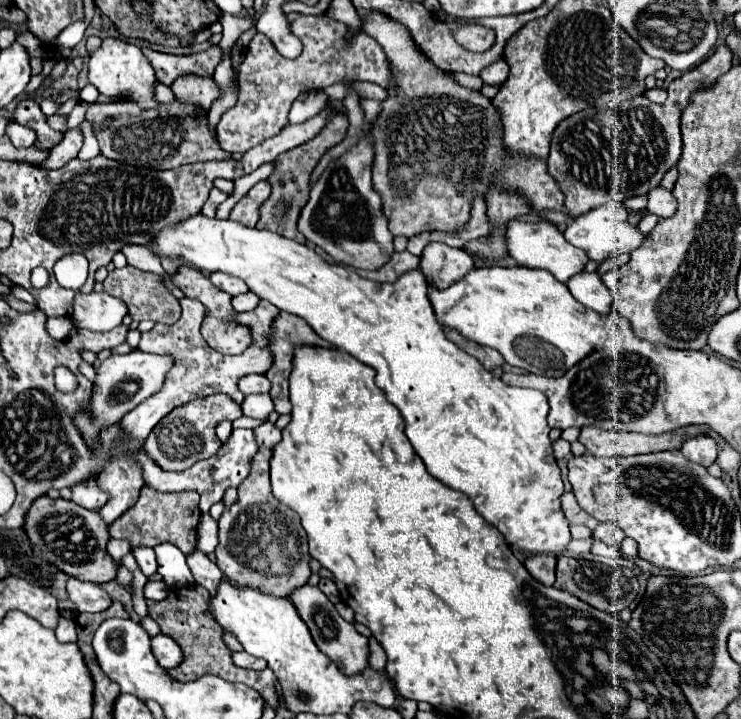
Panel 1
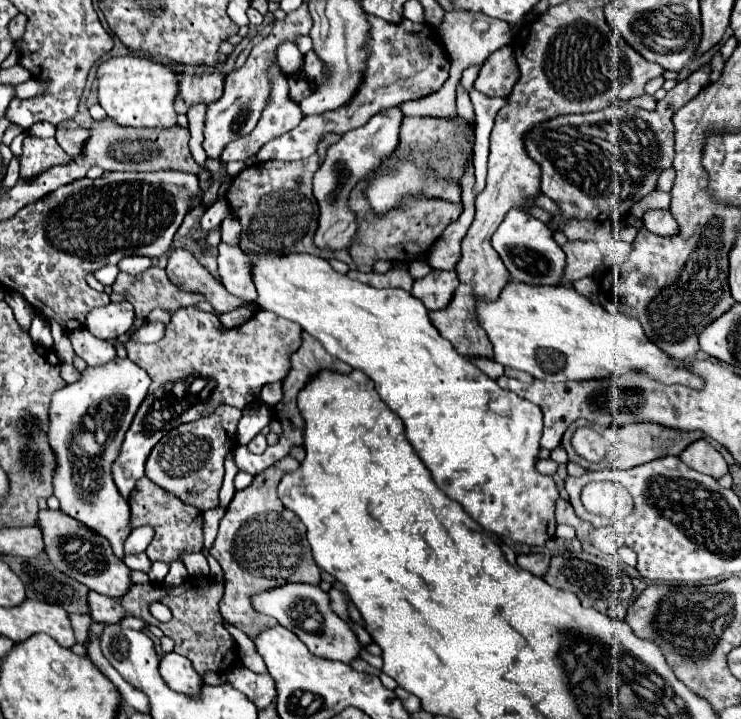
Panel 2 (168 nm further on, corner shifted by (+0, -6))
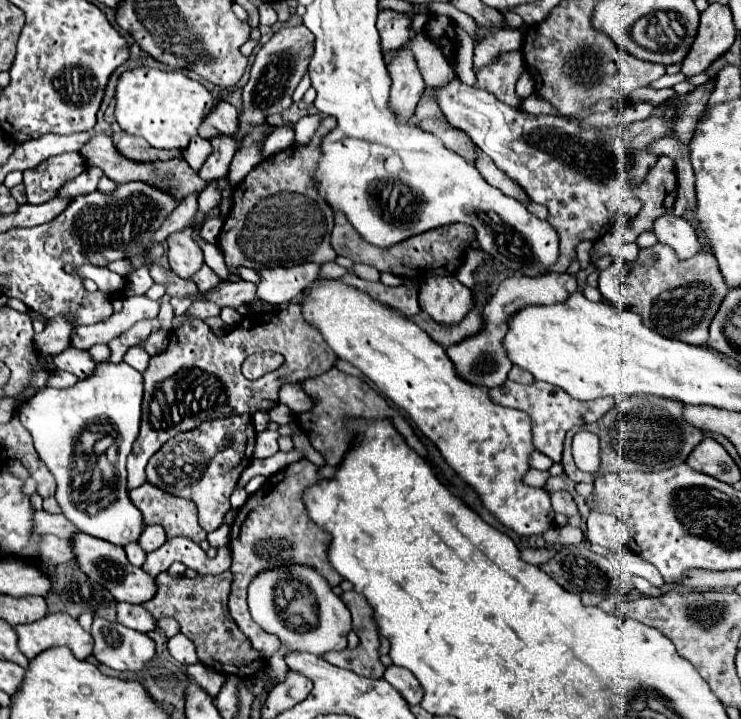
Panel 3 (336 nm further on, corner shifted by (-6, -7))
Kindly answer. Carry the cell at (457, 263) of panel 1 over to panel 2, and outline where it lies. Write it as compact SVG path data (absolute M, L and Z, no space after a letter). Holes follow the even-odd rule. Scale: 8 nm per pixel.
M431 270L421 280L415 280L411 294L417 300L421 300L429 310L441 310L451 302L457 286L459 286L459 280L455 270L451 272Z

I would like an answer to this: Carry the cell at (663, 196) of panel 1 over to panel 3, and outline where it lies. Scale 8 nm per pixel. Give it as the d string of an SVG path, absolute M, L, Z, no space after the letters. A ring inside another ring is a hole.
M673 213L657 217L655 225L653 225L653 233L657 235L659 243L673 247L677 251L679 259L689 259L703 247L697 241L697 235L695 235L695 229L691 227L691 223Z

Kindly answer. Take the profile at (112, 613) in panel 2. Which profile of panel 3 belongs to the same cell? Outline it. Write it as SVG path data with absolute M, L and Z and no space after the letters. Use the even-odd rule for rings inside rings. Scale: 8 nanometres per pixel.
M117 603L117 623L149 633L155 627L155 619L149 615L149 611L143 605L127 605L127 603Z

